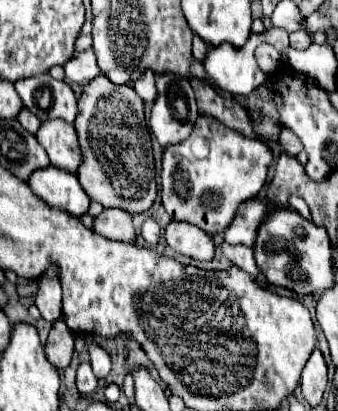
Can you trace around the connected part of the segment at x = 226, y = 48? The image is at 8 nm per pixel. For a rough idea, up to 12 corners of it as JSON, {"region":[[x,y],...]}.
{"region":[[262,36],[244,48],[208,48],[204,68],[234,96],[252,94],[266,74],[254,50]]}

